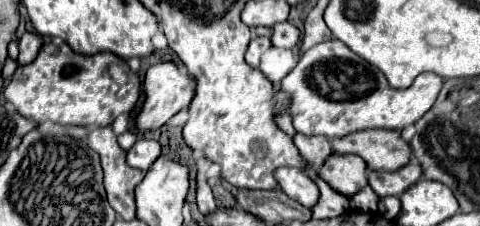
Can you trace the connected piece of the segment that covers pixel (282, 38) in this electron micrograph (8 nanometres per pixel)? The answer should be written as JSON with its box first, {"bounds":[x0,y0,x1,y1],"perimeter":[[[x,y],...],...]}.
{"bounds":[271,23,299,49],"perimeter":[[[277,23],[273,27],[273,35],[271,35],[271,45],[273,47],[285,47],[285,49],[291,49],[295,47],[299,41],[299,29],[291,23]]]}

